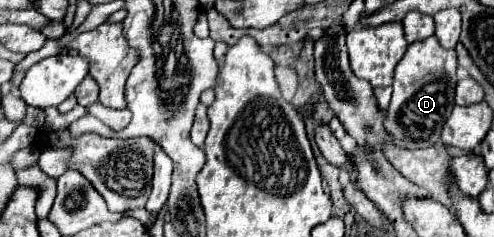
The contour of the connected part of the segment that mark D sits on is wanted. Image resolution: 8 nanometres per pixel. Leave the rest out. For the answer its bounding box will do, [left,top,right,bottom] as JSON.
[385,36,457,150]

